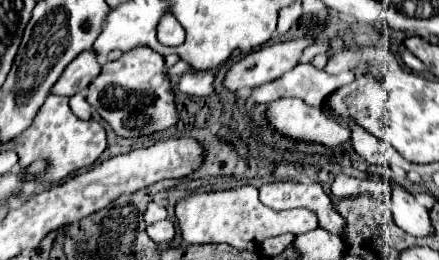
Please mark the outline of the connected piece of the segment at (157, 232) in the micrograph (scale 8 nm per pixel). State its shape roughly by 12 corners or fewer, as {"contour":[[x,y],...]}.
{"contour":[[169,220],[147,226],[153,242],[171,242],[175,238],[175,226]]}

